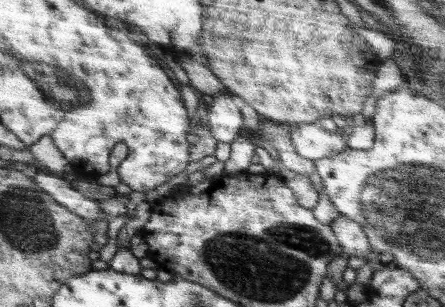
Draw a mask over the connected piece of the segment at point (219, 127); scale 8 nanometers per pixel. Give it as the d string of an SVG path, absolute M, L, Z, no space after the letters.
M233 95L215 96L207 115L207 125L218 142L231 144L244 128L244 119L233 101Z

